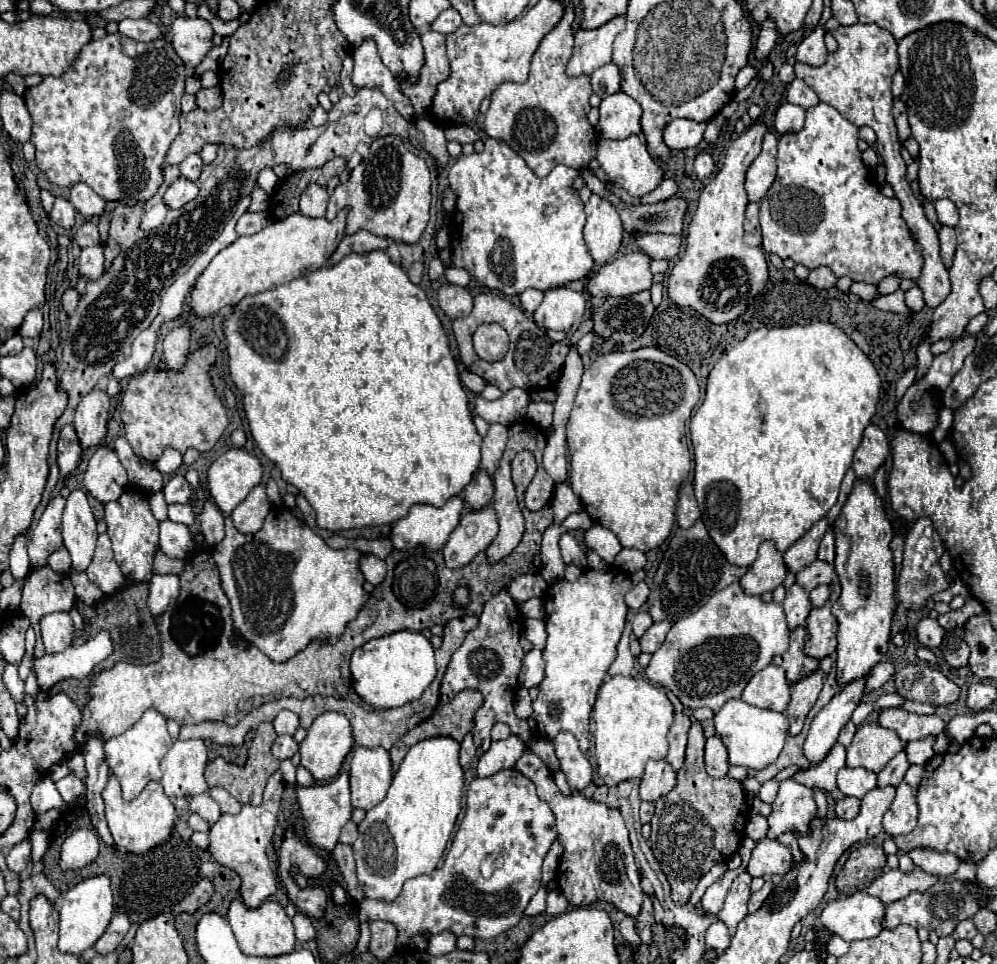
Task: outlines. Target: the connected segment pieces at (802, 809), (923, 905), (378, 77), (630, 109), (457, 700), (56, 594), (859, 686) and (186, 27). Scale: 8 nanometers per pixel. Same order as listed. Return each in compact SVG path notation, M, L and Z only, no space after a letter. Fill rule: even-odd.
M785 779L779 785L777 799L773 801L773 811L767 817L769 835L779 837L785 831L809 833L809 821L817 815L813 789L795 783L793 779Z
M937 881L925 893L915 891L901 901L889 903L883 927L885 929L895 929L897 925L911 925L915 929L927 927L929 931L935 931L939 937L945 937L945 935L953 933L953 929L959 921L973 919L979 909L981 909L981 905L977 905L977 889L973 893L969 893L969 889L965 889L963 881Z
M365 39L355 51L353 51L353 85L355 87L377 87L383 91L383 95L395 105L395 109L407 119L415 119L415 109L409 105L409 97L401 93L399 81L391 75L391 71L383 65L377 53L377 45L373 39Z
M623 91L605 97L599 105L599 137L625 139L629 135L643 137L641 105Z
M461 691L457 693L449 703L439 703L437 709L429 719L425 719L421 725L413 727L409 733L405 733L393 747L391 747L391 761L393 769L397 769L405 757L405 753L411 749L411 745L429 739L433 735L449 735L457 741L463 741L465 735L471 733L475 713L483 705L483 695L479 691Z
M49 567L31 571L23 587L19 609L23 615L31 619L31 625L37 633L35 657L45 655L41 633L39 633L39 619L47 613L69 611L73 605L75 605L75 591L73 591L73 583L65 573L55 573Z
M865 679L845 685L829 701L829 705L825 705L817 713L803 745L803 755L807 757L809 763L819 765L821 761L825 761L825 757L837 743L839 731L845 727L845 723L851 719L851 713L859 705L863 697L863 687L865 687Z
M177 17L171 25L171 35L171 43L187 69L193 69L203 61L203 57L211 51L215 37L211 23L201 17Z

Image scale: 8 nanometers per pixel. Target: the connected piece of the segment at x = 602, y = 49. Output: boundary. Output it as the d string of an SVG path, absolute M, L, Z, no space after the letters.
M625 15L613 17L605 25L597 29L579 27L575 33L573 57L567 63L567 75L591 75L595 69L607 65L611 61L613 41L625 29Z

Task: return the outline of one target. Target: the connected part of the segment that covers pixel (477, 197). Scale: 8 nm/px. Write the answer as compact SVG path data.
M491 137L485 139L483 153L461 155L449 169L449 183L457 195L457 211L451 241L451 267L465 269L475 281L487 289L497 289L503 295L519 295L533 287L549 291L571 281L587 279L593 273L595 261L583 239L585 209L579 193L571 187L579 173L567 165L557 165L547 177L537 179L527 163L507 145Z

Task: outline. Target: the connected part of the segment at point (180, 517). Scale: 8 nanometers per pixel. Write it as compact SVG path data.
M169 505L169 519L173 523L183 523L183 525L193 525L195 515L191 505Z

